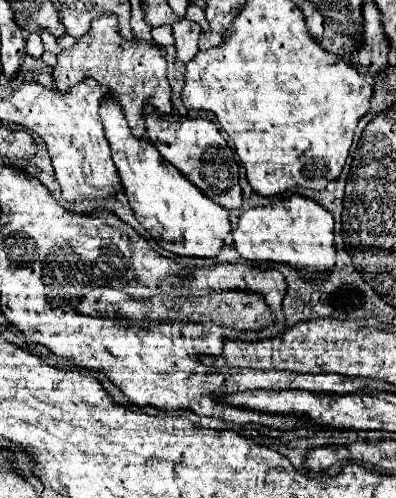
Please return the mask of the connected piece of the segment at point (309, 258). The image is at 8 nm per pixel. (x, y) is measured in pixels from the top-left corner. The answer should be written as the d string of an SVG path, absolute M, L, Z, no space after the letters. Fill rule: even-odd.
M298 194L274 200L270 206L256 206L242 212L232 230L232 240L242 258L252 262L286 262L302 270L306 278L314 278L318 272L330 272L336 262L332 214L314 200Z

